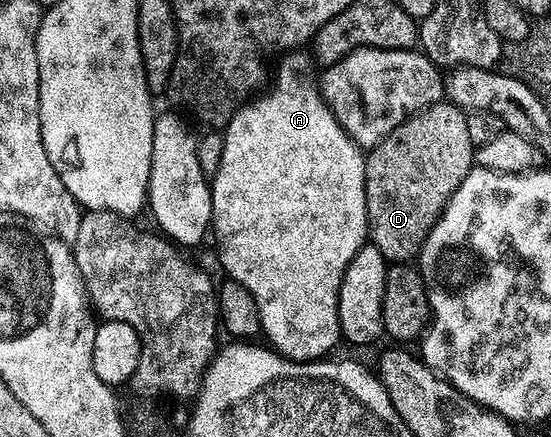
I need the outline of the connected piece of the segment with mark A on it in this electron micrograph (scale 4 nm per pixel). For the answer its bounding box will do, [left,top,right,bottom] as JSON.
[210,67,368,361]

